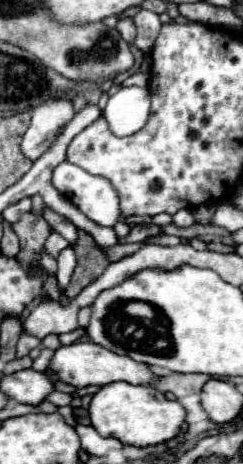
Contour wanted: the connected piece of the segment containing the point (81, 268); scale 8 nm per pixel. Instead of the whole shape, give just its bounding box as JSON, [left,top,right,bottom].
[64,230,110,298]

